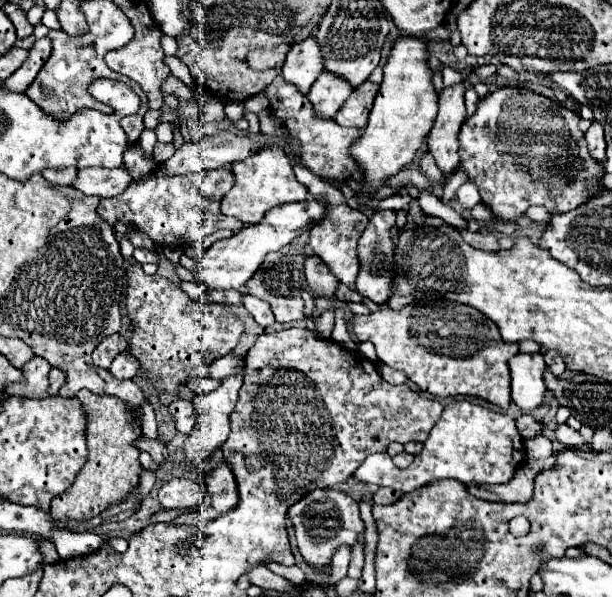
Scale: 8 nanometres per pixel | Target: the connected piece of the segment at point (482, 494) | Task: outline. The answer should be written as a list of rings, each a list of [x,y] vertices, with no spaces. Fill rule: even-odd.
[[[556,455],[548,459],[528,459],[518,467],[518,473],[514,475],[514,481],[508,481],[506,485],[470,485],[468,491],[476,495],[478,499],[486,501],[502,501],[502,503],[528,503],[534,495],[534,477],[550,469],[550,465],[556,463]]]

